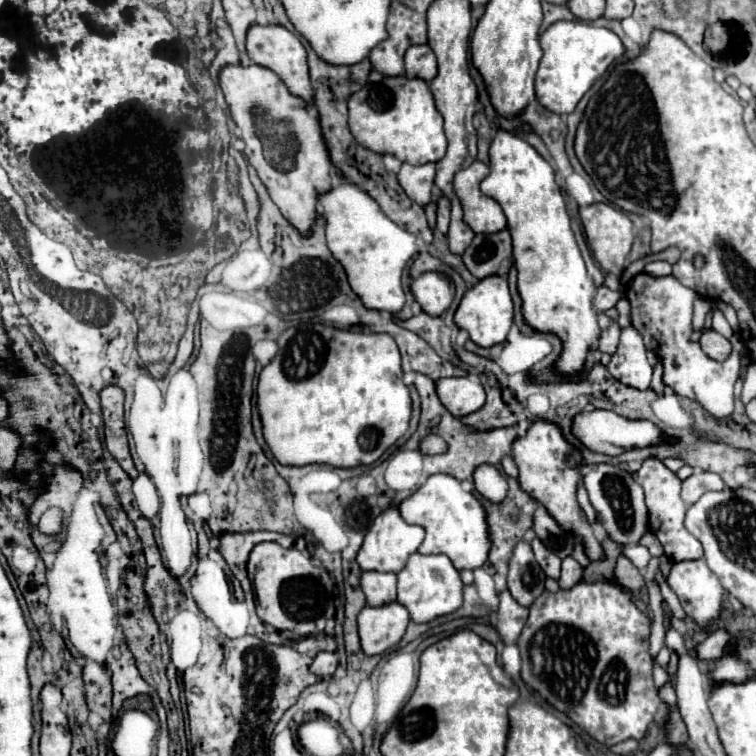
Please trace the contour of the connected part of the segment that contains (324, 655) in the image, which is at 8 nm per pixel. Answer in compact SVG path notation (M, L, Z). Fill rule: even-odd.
M319 652L315 658L313 658L313 664L311 664L311 672L319 678L329 678L333 676L335 668L339 666L339 660L335 654L331 652Z

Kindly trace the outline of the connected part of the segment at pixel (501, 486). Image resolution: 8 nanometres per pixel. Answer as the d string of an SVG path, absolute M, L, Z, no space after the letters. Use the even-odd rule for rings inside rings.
M491 464L477 466L475 472L473 472L473 480L475 480L477 492L485 500L489 500L493 504L499 504L499 502L505 500L509 486L507 486L505 476L495 466L491 466Z

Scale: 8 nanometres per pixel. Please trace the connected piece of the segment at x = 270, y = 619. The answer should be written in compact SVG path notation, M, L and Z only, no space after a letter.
M261 542L249 554L247 572L257 596L257 614L265 624L295 632L297 636L315 636L333 618L333 594L321 582L321 568L299 550L283 548L277 542Z

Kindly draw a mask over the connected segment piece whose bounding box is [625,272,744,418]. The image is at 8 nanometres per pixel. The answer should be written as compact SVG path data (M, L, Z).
M647 272L637 274L635 278L631 278L625 284L625 296L631 302L631 320L633 320L633 328L643 336L643 342L647 346L647 350L655 352L661 358L663 364L663 382L675 390L675 394L685 396L689 400L699 402L709 414L713 414L715 418L727 418L733 412L733 404L735 404L735 396L733 396L733 384L741 372L741 355L740 351L744 348L744 344L739 334L734 333L730 342L732 351L727 360L723 362L715 362L711 360L699 346L699 342L691 342L689 336L693 334L693 300L697 296L695 290L683 286L681 282L677 282L673 276L651 276Z

